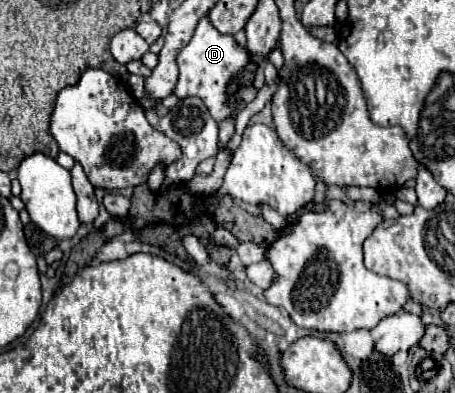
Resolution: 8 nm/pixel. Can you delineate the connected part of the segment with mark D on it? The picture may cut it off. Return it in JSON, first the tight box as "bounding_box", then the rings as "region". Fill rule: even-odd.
{"bounding_box":[176,16,256,122],"region":[[[208,16],[200,18],[198,28],[192,36],[192,40],[180,50],[178,54],[178,68],[180,68],[180,78],[176,82],[178,86],[178,98],[188,98],[188,96],[198,96],[210,110],[212,118],[216,122],[234,116],[238,110],[242,110],[250,100],[254,100],[256,96],[256,88],[254,86],[246,86],[242,88],[242,92],[238,92],[240,104],[228,104],[228,96],[226,96],[226,84],[228,80],[238,74],[238,70],[242,70],[248,64],[248,52],[246,48],[242,48],[234,36],[228,34],[220,34],[212,22],[208,20]]]}

